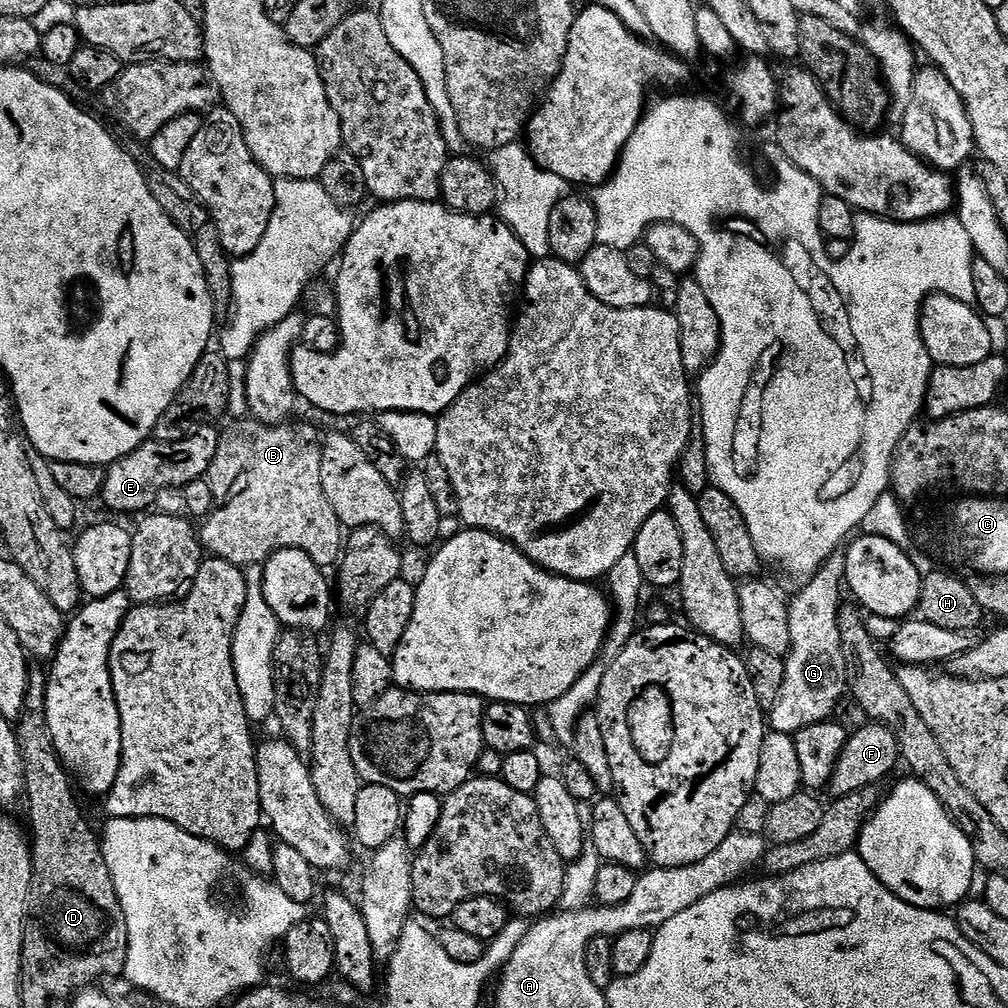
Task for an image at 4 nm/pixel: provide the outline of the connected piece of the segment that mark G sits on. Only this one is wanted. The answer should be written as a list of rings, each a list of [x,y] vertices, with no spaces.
[[[836,551],[821,564],[815,575],[805,584],[802,593],[795,599],[792,598],[788,607],[788,621],[790,622],[790,644],[789,652],[785,657],[786,679],[783,682],[782,694],[774,704],[768,714],[769,727],[778,733],[794,736],[806,726],[821,724],[825,720],[831,719],[834,710],[841,702],[843,696],[848,692],[848,667],[846,658],[842,651],[841,635],[837,626],[837,614],[842,607],[841,594],[844,594],[845,572],[846,572],[846,552]]]

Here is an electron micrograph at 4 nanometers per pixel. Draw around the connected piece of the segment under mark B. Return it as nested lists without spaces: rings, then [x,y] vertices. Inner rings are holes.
[[[245,418],[239,422],[231,425],[232,429],[229,432],[225,431],[221,435],[220,441],[218,442],[218,454],[214,454],[214,462],[210,466],[206,479],[210,484],[210,490],[213,492],[213,508],[212,512],[202,520],[202,523],[198,528],[198,535],[200,543],[209,557],[217,560],[225,560],[231,564],[236,565],[241,570],[247,570],[251,564],[264,564],[273,556],[276,551],[282,546],[282,540],[280,540],[280,531],[292,532],[291,543],[300,547],[306,554],[310,554],[310,558],[314,558],[314,562],[320,567],[328,570],[331,569],[332,564],[335,565],[337,560],[340,558],[344,549],[344,527],[340,523],[340,519],[334,512],[334,508],[330,505],[330,502],[326,499],[325,491],[322,489],[322,454],[320,453],[320,446],[322,443],[321,433],[316,433],[314,429],[308,424],[292,424],[293,422],[285,422],[275,426],[265,426],[255,418]],[[308,514],[314,514],[315,518],[324,522],[328,520],[330,522],[330,532],[324,532],[320,536],[321,544],[316,541],[316,536],[312,532],[307,532],[304,529],[304,519],[307,518]]]

